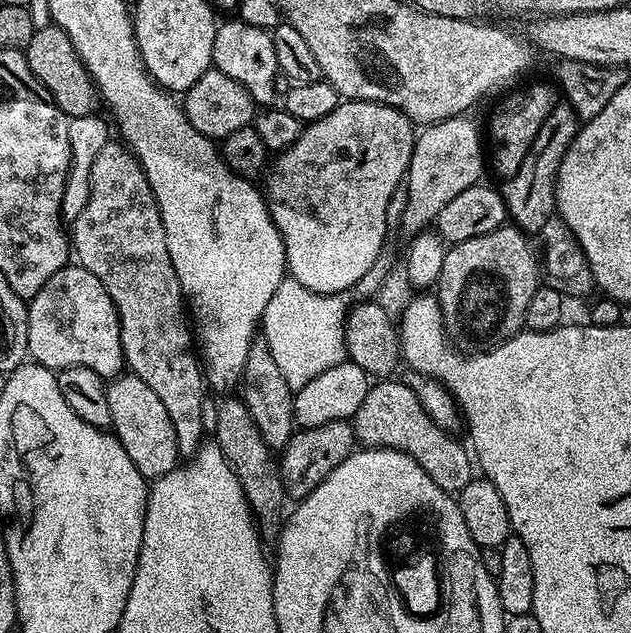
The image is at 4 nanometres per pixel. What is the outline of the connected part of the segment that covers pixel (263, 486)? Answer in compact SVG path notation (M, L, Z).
M232 399L223 400L226 402L219 407L216 413L215 444L222 451L223 457L230 463L231 469L238 475L239 482L242 483L243 494L246 495L248 505L261 528L266 531L272 528L275 530L281 520L282 505L284 501L286 502L284 484L279 475L279 466L273 458L270 459L271 450L262 439L261 432L254 424L254 419L250 418L249 409L244 405L243 400L228 400Z

